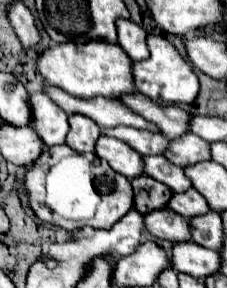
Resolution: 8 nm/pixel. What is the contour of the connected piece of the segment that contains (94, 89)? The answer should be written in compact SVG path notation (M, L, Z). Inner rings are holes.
M88 40L84 44L64 42L54 44L38 56L38 72L44 76L48 84L56 84L64 88L72 96L92 98L92 96L108 96L118 98L120 94L134 92L132 88L132 60L128 54L112 42L104 40Z

